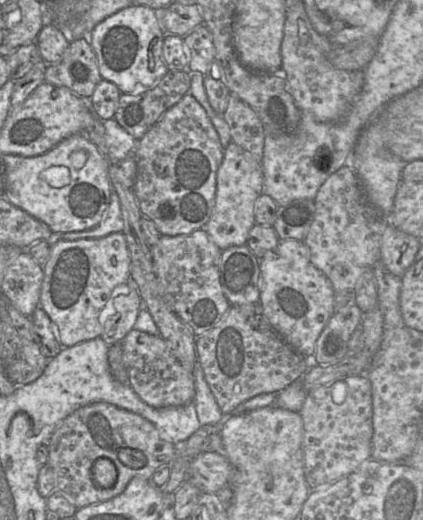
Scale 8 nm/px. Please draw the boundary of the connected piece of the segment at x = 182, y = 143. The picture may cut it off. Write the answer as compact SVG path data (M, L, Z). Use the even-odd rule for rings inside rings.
M187 93L138 139L133 151L137 163L133 192L142 216L152 220L162 235L189 234L204 228L214 207L217 170L223 154L205 109Z

